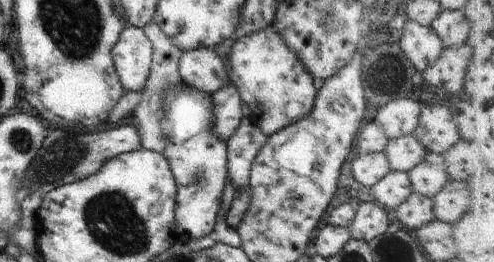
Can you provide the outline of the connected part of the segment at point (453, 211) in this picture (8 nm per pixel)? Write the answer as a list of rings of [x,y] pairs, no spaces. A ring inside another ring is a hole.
[[[449,179],[432,198],[436,219],[448,224],[459,221],[470,210],[470,193],[466,182]]]

